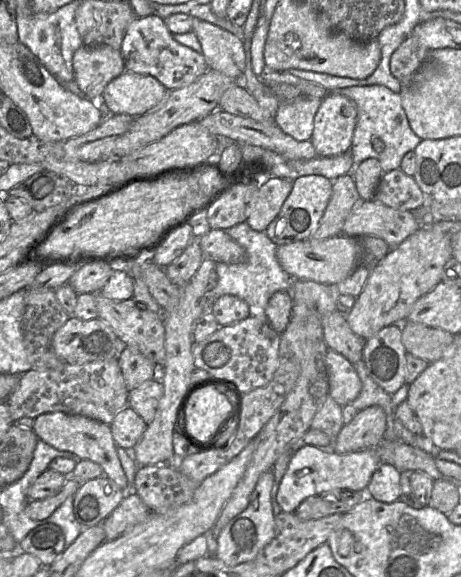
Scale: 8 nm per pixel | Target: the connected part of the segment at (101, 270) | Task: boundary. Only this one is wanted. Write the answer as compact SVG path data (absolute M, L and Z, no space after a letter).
M93 260L81 265L71 276L68 284L77 294L98 293L108 282L113 270L120 266L120 260Z

